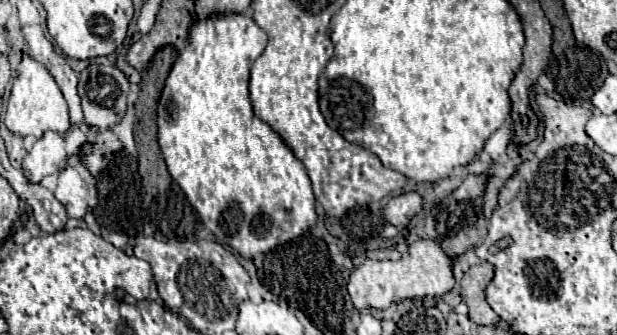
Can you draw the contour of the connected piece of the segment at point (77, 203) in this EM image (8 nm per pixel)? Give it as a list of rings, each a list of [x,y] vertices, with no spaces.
[[[64,167],[58,175],[56,199],[66,207],[68,217],[80,219],[88,211],[88,187],[78,171],[72,167]]]

